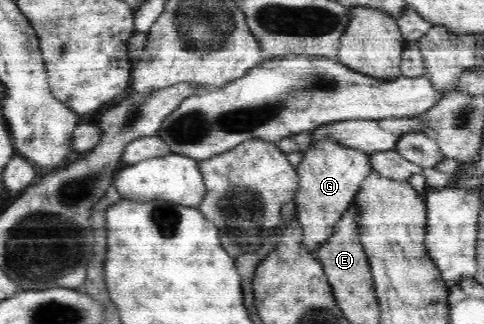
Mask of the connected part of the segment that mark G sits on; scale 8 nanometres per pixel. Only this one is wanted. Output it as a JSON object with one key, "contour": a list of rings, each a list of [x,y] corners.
{"contour":[[[323,138],[305,149],[303,161],[296,167],[300,176],[295,199],[297,220],[303,225],[303,248],[315,252],[333,233],[338,219],[353,205],[363,181],[373,173],[371,153],[341,144],[335,138]]]}

